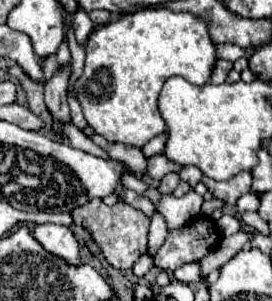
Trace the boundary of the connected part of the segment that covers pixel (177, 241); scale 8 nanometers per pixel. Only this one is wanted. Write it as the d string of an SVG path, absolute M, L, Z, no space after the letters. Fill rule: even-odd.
M196 217L178 229L170 229L164 245L154 255L154 267L172 273L174 269L200 261L220 241L216 221L210 217Z

